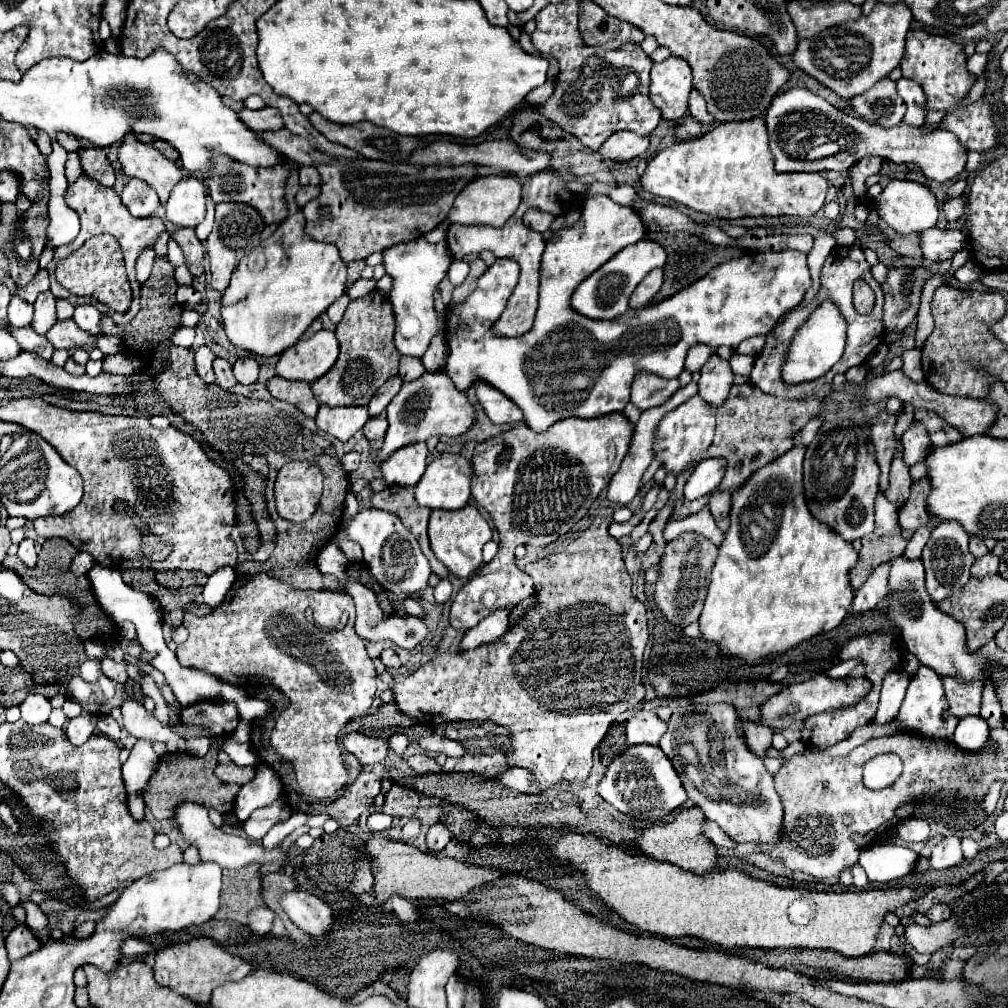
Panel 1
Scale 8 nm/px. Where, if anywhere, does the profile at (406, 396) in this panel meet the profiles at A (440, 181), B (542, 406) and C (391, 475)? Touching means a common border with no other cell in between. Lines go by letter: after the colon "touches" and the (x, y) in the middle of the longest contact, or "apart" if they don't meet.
A: apart
B: touches (452, 381)
C: touches (399, 449)

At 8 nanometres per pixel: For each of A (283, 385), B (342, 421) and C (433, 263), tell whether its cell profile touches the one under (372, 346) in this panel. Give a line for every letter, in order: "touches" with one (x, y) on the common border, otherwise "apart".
A: touches (314, 395)
B: touches (344, 405)
C: touches (394, 325)

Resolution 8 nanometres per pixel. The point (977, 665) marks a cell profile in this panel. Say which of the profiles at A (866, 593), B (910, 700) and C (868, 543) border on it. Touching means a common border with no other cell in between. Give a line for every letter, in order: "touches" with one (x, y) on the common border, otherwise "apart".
A: touches (887, 581)
B: touches (932, 669)
C: touches (894, 557)

